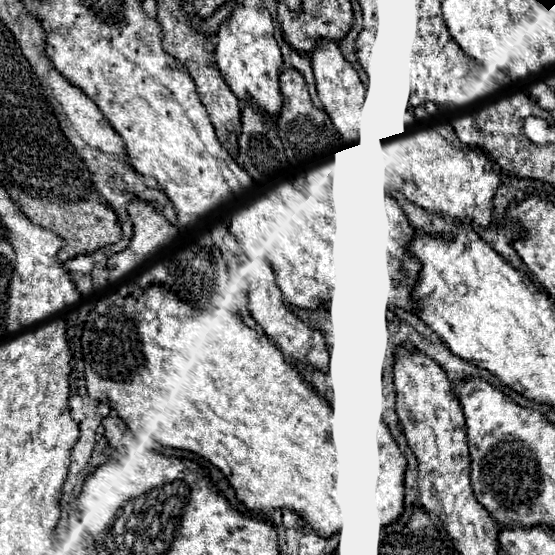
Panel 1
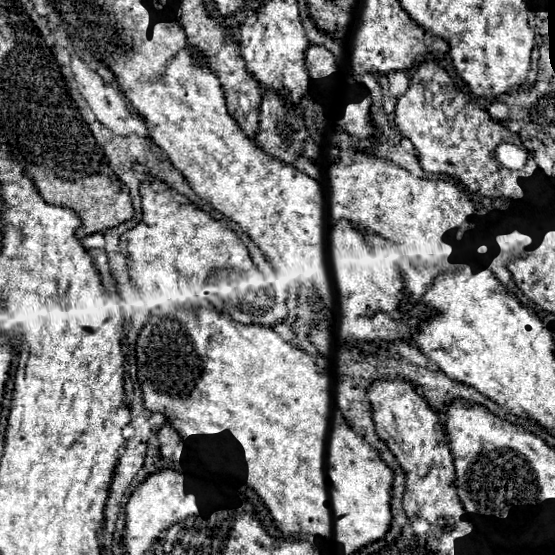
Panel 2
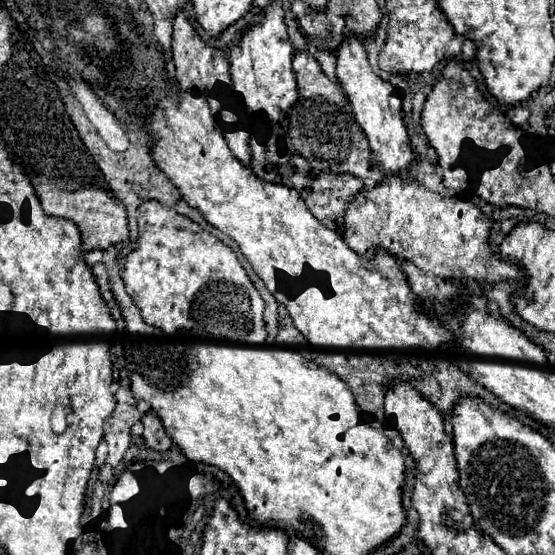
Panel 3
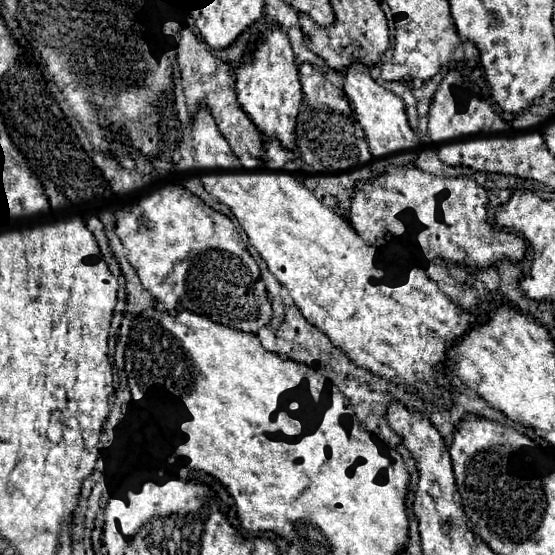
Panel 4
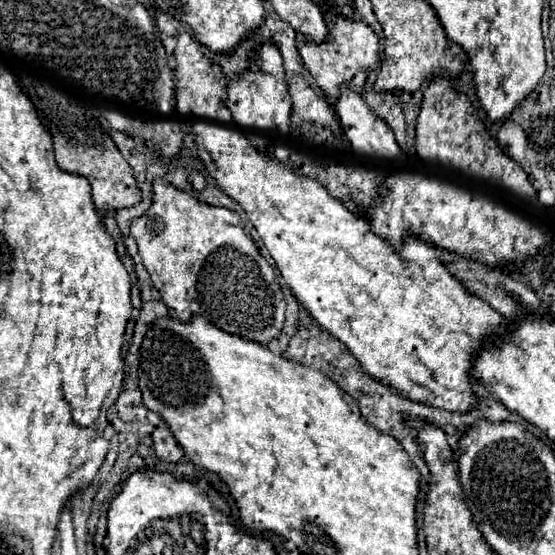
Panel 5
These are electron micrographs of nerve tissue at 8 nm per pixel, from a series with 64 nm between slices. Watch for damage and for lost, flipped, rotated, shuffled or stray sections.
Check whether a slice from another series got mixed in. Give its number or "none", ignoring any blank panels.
none

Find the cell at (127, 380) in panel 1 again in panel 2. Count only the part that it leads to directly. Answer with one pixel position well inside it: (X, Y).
(253, 409)

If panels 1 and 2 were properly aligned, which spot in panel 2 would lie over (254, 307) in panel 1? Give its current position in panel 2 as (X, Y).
(304, 330)

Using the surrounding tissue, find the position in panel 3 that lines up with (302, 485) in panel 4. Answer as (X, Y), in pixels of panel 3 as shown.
(305, 477)

